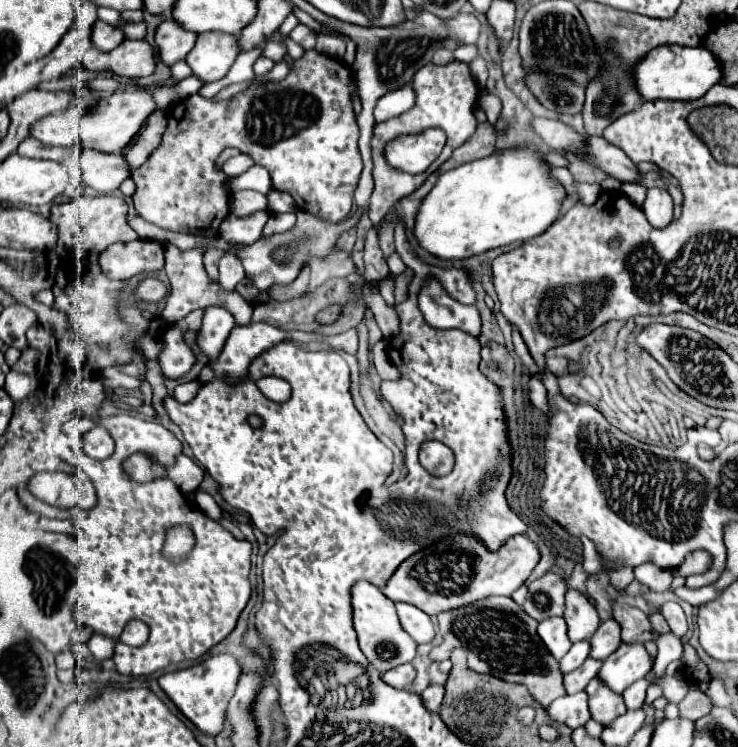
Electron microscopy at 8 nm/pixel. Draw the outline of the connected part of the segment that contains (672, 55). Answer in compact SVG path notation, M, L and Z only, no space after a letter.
M657 46L637 60L631 76L643 100L695 100L701 98L713 84L721 82L721 66L703 46Z

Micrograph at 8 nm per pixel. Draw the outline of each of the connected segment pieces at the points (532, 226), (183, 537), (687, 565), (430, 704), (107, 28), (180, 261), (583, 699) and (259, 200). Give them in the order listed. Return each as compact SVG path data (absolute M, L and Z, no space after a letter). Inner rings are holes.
M513 148L489 158L467 162L439 176L433 190L421 200L415 214L413 236L419 246L441 260L465 260L483 254L493 248L509 246L513 242L525 242L537 234L543 234L557 218L565 190L551 178L549 166L543 164L535 148Z
M177 524L177 526L169 528L169 532L167 532L167 540L163 546L165 558L173 560L173 562L185 560L185 556L193 550L193 544L195 544L193 530L189 530L187 524Z
M697 550L697 552L689 552L689 556L685 556L683 564L677 566L677 568L673 568L671 574L673 574L673 576L701 574L701 572L705 572L705 570L709 568L709 564L711 564L709 552L701 552L701 550Z
M427 686L427 690L421 694L421 698L423 698L423 706L429 712L439 714L441 702L443 702L443 686Z
M97 20L97 24L93 24L93 32L91 32L91 46L101 50L101 52L109 52L115 46L119 46L123 42L123 32L117 30L111 24L105 24L101 20Z
M167 246L165 248L165 272L167 272L169 282L171 282L171 294L167 296L167 306L165 306L161 316L167 322L177 324L191 310L197 310L197 308L203 310L211 304L221 304L233 314L237 324L249 324L251 314L253 314L253 306L247 300L243 300L236 290L221 290L221 285L207 276L207 272L203 268L203 252L205 252L203 248L193 248L193 250L187 250L187 252L179 250L177 246Z
M577 692L573 696L557 698L547 708L547 712L555 722L561 722L561 724L569 726L571 730L583 726L591 718L589 708L587 708L587 694L585 692Z
M239 190L231 194L231 212L249 214L253 210L267 210L267 198L255 190Z

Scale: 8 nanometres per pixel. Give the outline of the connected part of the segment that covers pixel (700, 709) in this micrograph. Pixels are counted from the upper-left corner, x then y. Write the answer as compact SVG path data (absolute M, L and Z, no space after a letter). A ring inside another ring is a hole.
M689 688L687 696L677 704L679 708L679 718L687 718L687 720L697 720L701 716L705 716L711 710L711 700L697 688Z

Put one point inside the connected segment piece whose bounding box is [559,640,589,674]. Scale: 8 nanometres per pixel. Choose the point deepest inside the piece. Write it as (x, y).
(576, 656)

